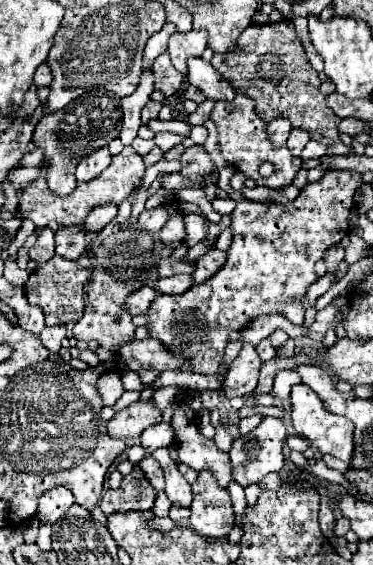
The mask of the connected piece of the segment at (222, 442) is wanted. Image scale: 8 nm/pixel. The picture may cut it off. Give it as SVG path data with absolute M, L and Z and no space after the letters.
M216 428L216 436L214 436L214 442L216 442L218 450L222 450L222 452L228 452L234 440L232 440L232 436L230 436L230 434L226 434L226 430L224 430L224 428Z

